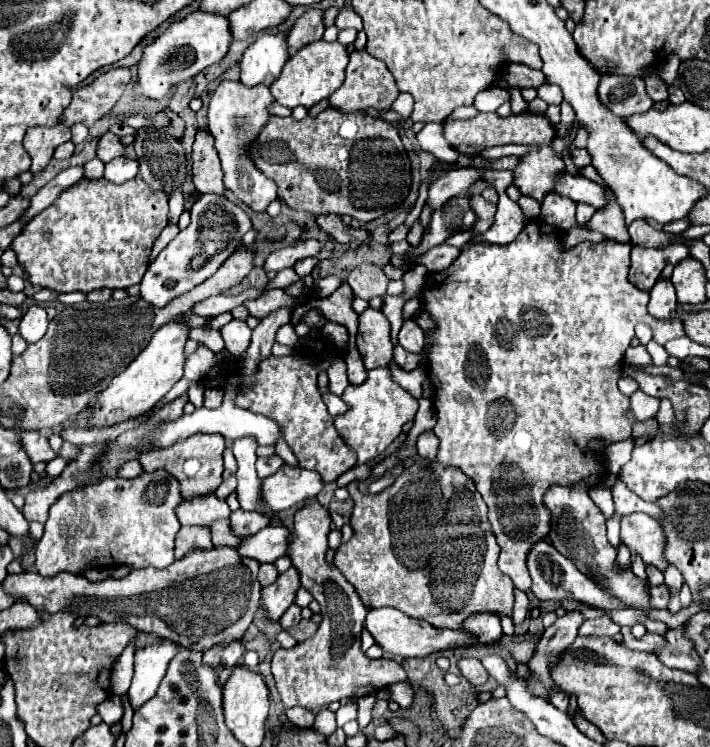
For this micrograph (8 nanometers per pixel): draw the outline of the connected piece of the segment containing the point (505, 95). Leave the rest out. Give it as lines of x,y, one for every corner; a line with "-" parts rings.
488,87
488,91
482,91
480,95
476,95
476,109
478,111
496,111
502,103
510,101
510,91
504,87

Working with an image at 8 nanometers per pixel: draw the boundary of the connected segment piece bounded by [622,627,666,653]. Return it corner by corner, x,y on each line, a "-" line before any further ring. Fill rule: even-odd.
626,627
626,631
622,629
622,635
624,635
624,645
626,647
630,647
630,649
636,649
636,651
658,651
658,649
662,649
662,647
666,647
666,639
662,637
662,635
644,635
642,639
634,639
632,635
630,635
630,629

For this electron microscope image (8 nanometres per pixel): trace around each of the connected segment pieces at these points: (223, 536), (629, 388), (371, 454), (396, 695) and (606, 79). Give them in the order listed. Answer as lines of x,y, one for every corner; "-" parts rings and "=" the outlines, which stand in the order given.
220,519
213,522
210,526
210,532
215,547
237,547
247,540
247,537
238,537
233,534
229,519
=
623,375
618,381
619,390
626,396
630,397
639,389
639,385
631,377
=
376,367
366,371
362,385
348,385
342,393
342,401
350,407
344,415
334,419
338,435
356,453
356,465
364,465
386,451
386,447
400,435
402,425
412,421
418,411
418,401
402,389
390,375
390,367
=
396,683
388,687
390,701
396,701
400,707
408,707
412,703
412,697
408,697
408,683
=
604,75
598,87
600,101
620,117
630,117
636,113
644,113
652,107
652,99
646,93
646,85
642,77
630,75

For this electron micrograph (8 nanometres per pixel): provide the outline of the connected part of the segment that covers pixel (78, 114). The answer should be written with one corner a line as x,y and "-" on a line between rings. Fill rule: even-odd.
116,67
98,75
86,87
74,89
72,101
62,111
58,123
66,127
84,123
86,127
90,127
114,107
114,103
120,99
130,79
132,79
132,73
128,67

